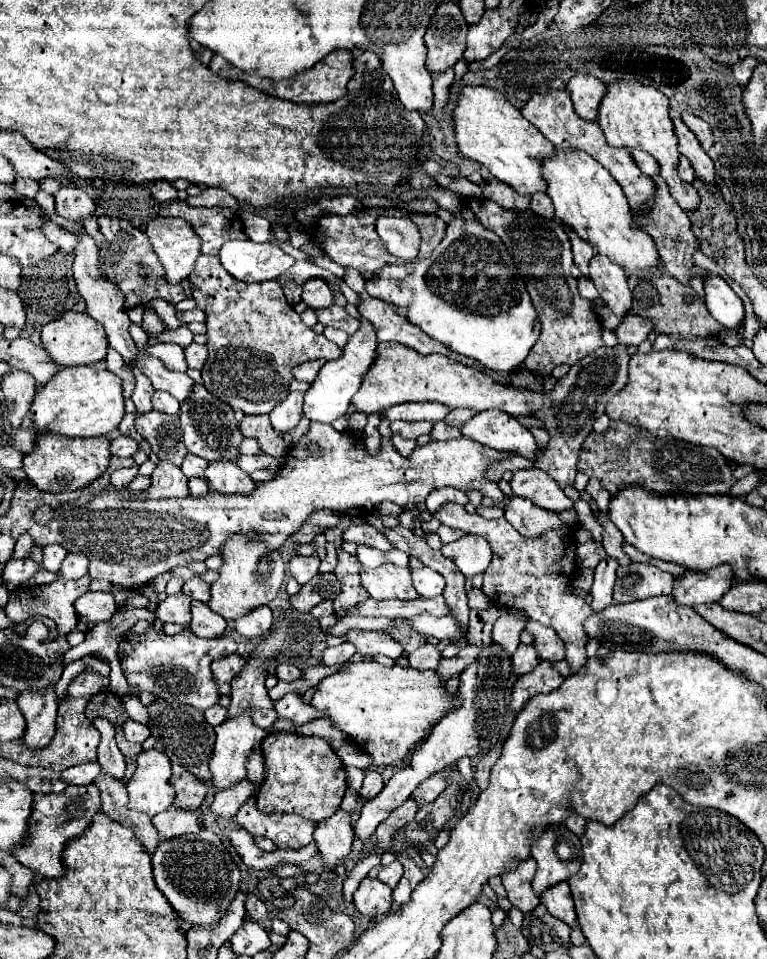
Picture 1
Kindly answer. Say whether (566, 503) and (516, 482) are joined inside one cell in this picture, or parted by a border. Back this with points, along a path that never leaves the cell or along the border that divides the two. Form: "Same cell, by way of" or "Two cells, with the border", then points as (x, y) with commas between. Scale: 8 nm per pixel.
Same cell, by way of (548, 486), (519, 489)

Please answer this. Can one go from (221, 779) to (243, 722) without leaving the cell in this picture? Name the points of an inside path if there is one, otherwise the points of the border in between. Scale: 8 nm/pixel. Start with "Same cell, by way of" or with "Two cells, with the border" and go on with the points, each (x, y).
Same cell, by way of (221, 744)

